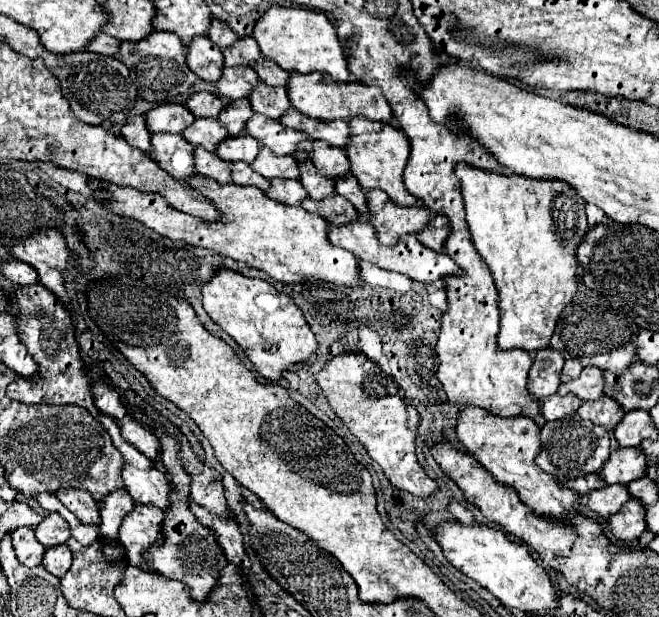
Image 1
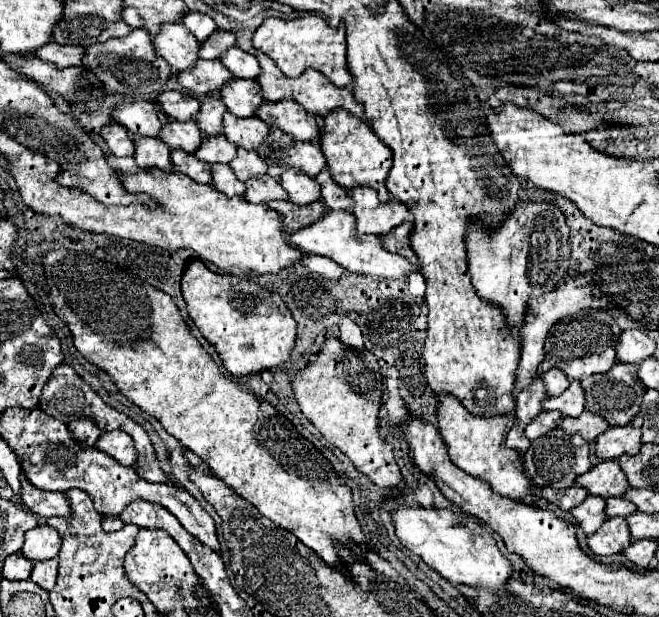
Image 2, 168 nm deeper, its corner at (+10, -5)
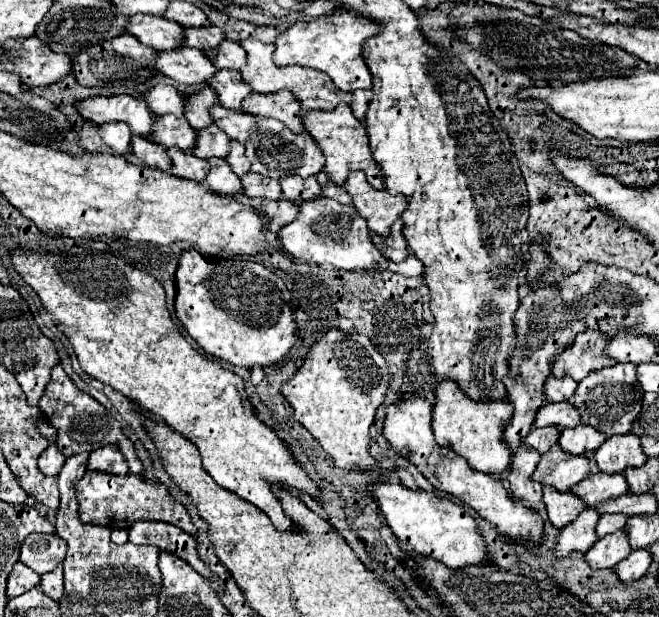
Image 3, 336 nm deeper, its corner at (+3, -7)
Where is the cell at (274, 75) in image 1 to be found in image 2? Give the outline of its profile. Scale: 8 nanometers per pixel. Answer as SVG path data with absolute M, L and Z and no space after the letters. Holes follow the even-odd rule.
M235 46L233 50L227 50L225 54L221 54L219 60L221 60L221 62L225 64L225 68L229 68L231 74L237 76L237 78L257 78L259 70L261 70L257 58L255 58L253 54L243 52L239 46Z

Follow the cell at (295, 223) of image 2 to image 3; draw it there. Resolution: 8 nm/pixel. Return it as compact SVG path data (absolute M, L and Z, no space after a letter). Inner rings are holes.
M238 194L234 198L242 204L256 208L264 216L268 216L270 218L268 230L274 234L278 234L286 224L294 222L294 218L298 218L298 212L300 212L300 206L290 200L276 200L274 202L274 200L262 200L262 198L246 198L244 194Z

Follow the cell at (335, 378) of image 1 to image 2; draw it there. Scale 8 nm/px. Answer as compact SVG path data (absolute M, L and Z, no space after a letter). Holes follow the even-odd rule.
M327 338L315 362L295 372L291 380L297 404L307 420L325 436L329 444L339 448L351 464L383 488L405 488L405 480L393 458L393 448L381 440L377 432L381 404L381 376L377 360L369 350L345 346L337 338Z

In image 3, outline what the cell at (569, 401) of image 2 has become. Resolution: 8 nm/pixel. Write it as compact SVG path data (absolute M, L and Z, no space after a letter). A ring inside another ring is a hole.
M548 402L538 410L534 424L538 428L544 428L544 426L572 428L580 424L580 412L572 402L558 402L558 404Z

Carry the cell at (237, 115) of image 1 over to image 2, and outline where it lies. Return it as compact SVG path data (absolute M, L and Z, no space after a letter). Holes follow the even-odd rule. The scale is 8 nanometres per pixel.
M211 96L207 100L203 100L201 110L197 112L197 126L201 128L201 132L205 134L221 134L223 132L223 114L227 112L223 100L219 96Z

